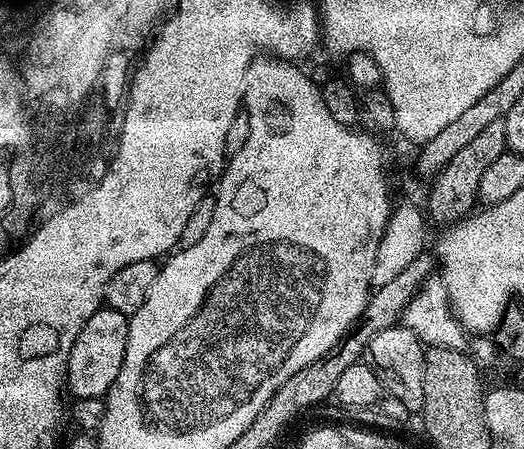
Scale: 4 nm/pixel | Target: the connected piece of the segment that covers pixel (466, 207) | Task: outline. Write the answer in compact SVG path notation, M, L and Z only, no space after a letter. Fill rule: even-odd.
M500 119L489 123L476 138L472 139L472 142L468 143L468 146L464 147L464 150L457 151L456 156L448 162L446 168L433 178L434 189L430 192L429 219L453 222L463 216L469 216L471 212L475 211L476 205L479 203L480 177L484 175L484 170L488 170L488 165L495 158L500 158L500 154L505 151L507 151L506 121Z

